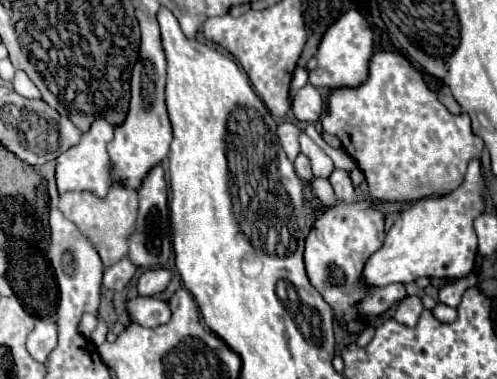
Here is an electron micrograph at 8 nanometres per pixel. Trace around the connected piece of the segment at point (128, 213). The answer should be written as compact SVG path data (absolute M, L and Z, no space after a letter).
M110 180L108 196L104 196L104 200L100 200L100 196L96 196L94 192L64 192L64 196L58 198L58 208L94 244L104 266L112 266L120 258L128 256L126 240L134 232L136 210L138 210L138 192L136 190Z

